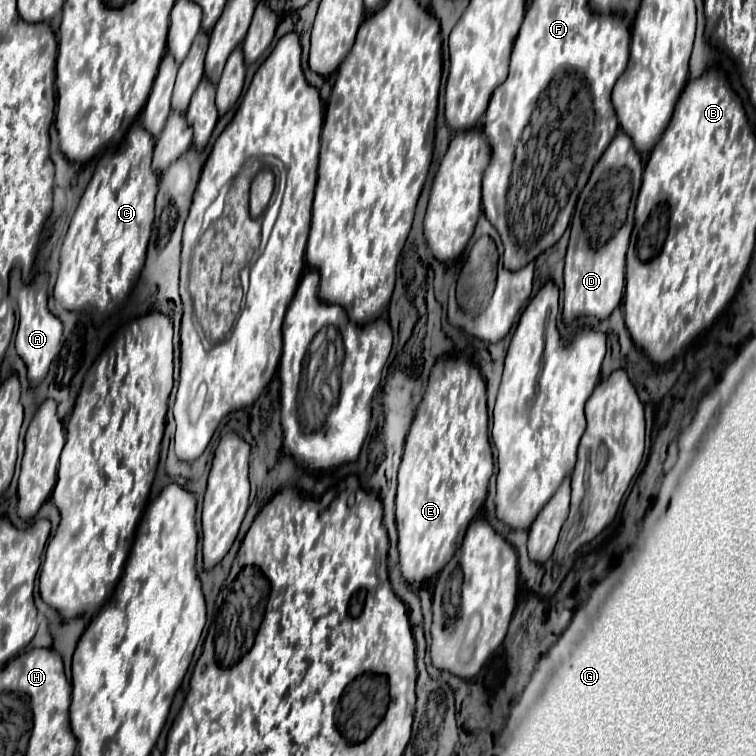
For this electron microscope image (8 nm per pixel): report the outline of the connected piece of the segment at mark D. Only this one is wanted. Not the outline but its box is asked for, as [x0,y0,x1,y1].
[565,131,641,321]

